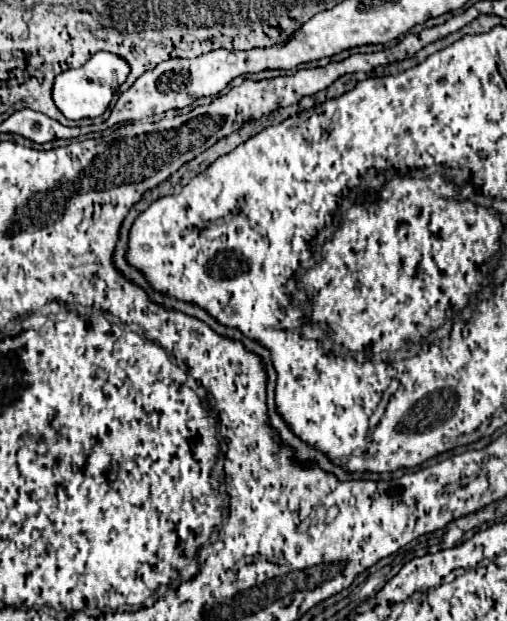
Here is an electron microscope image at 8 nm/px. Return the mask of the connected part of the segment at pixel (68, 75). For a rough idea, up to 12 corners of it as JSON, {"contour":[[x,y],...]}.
{"contour":[[98,51],[60,73],[52,97],[66,119],[98,117],[130,75]]}

